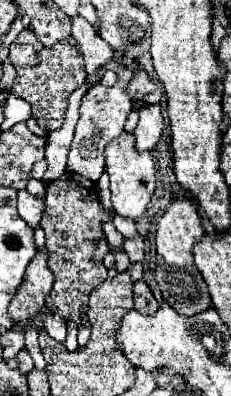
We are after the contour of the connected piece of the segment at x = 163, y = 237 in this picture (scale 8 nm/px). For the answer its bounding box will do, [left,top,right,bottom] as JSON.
[155,200,211,316]

